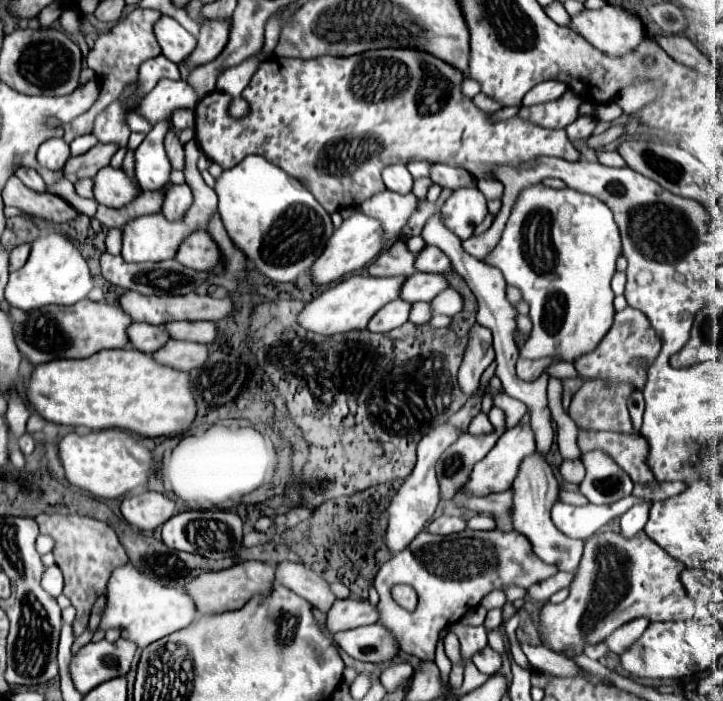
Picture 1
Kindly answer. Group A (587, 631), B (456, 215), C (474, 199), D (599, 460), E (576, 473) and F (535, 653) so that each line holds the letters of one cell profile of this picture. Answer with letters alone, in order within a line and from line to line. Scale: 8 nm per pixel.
A
B C
D
E
F

